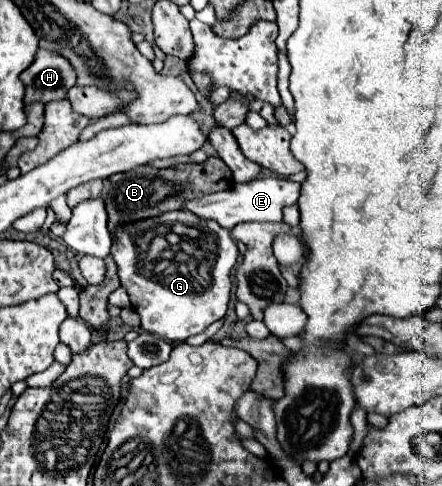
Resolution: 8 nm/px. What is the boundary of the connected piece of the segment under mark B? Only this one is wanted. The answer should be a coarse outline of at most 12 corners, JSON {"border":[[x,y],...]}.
{"border":[[215,156],[109,178],[109,228],[231,188]]}

